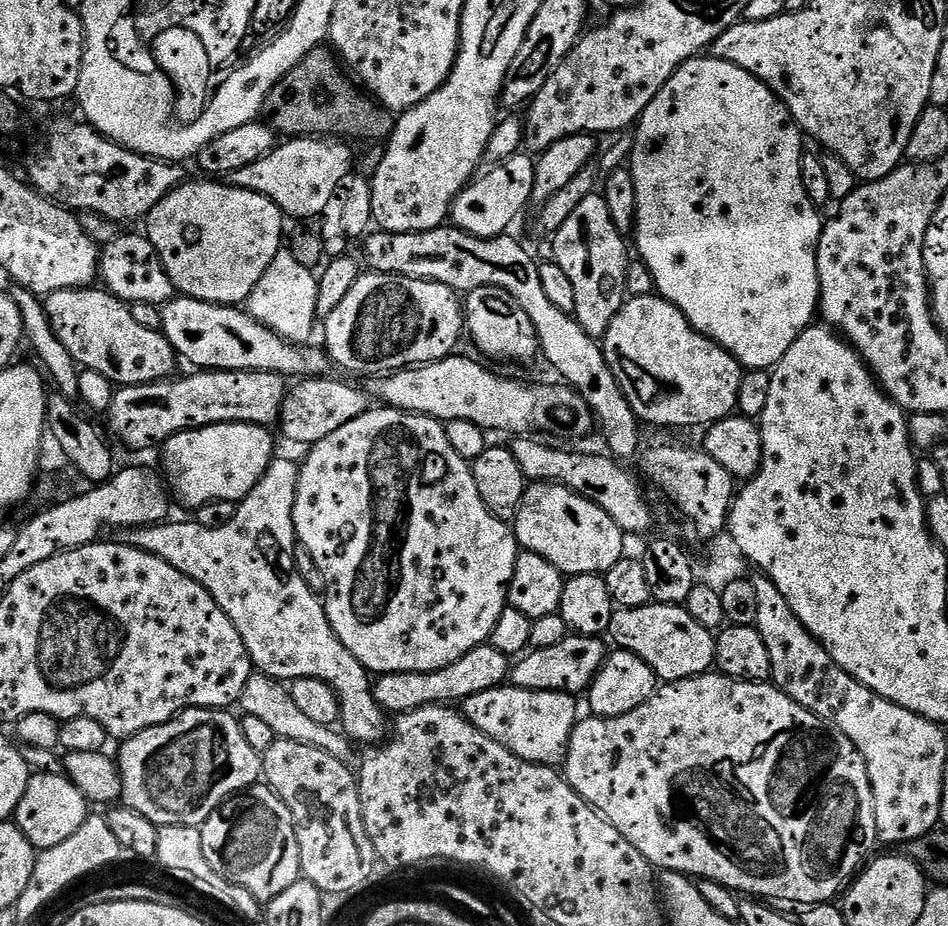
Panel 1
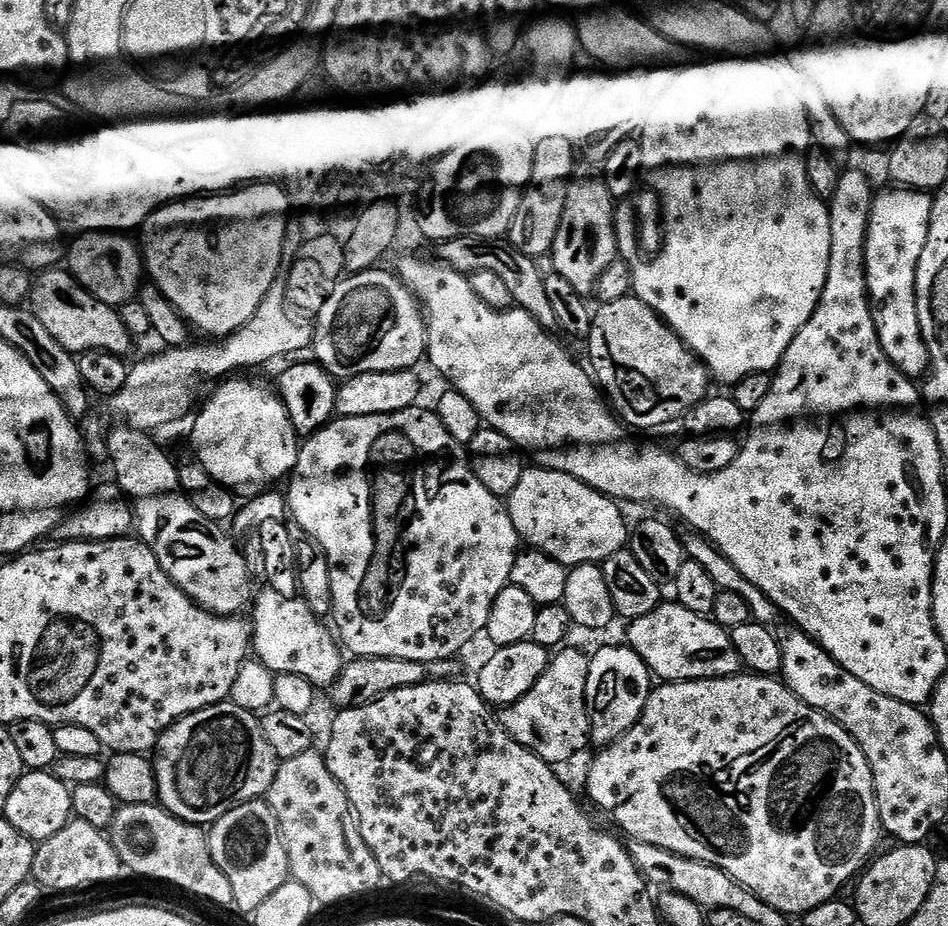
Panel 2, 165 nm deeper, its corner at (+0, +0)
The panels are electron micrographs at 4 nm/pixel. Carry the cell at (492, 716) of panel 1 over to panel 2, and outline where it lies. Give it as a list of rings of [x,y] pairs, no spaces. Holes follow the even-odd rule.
[[[573,646],[557,651],[551,657],[548,669],[538,678],[526,695],[516,704],[509,704],[499,713],[501,726],[520,743],[529,748],[547,764],[561,766],[572,760],[590,744],[588,703],[586,702],[586,678],[589,657],[583,656]]]

